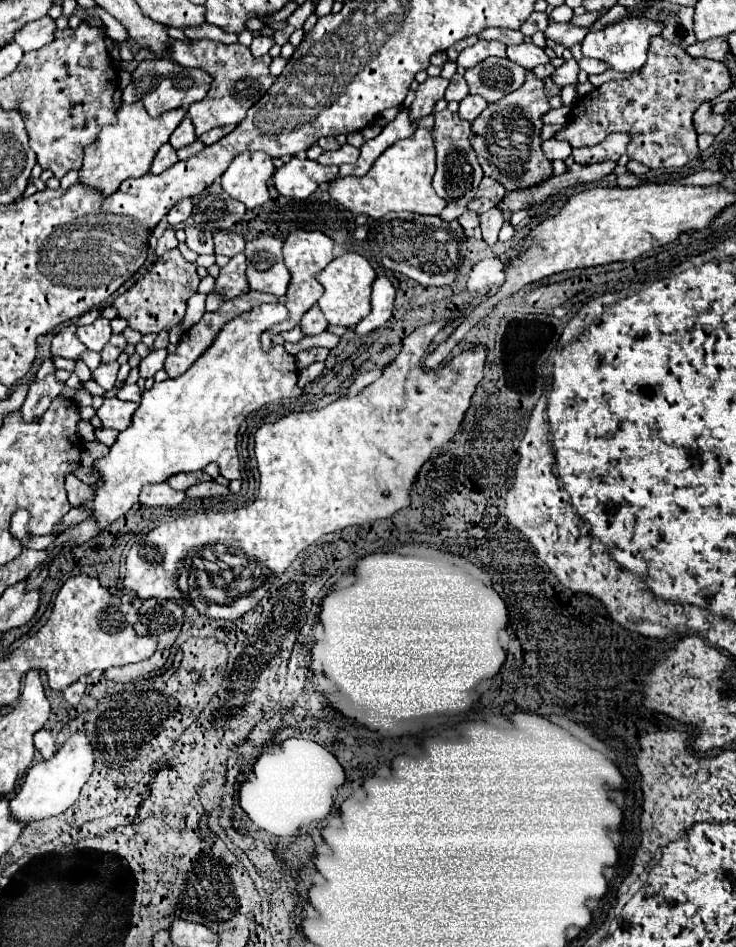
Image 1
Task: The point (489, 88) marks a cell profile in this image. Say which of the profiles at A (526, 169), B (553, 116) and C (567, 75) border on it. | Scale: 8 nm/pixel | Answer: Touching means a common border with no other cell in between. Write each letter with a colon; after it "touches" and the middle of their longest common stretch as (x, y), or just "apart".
A: touches (512, 91)
B: apart
C: apart

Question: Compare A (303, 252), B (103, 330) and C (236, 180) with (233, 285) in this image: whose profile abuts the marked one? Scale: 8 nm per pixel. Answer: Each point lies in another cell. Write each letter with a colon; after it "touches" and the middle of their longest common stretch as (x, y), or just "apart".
A: apart
B: apart
C: apart

